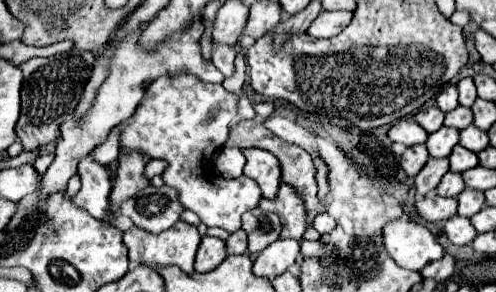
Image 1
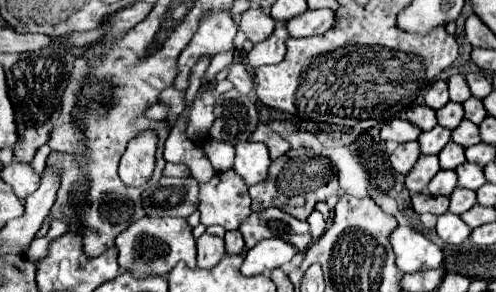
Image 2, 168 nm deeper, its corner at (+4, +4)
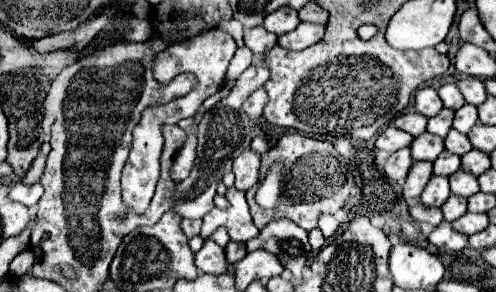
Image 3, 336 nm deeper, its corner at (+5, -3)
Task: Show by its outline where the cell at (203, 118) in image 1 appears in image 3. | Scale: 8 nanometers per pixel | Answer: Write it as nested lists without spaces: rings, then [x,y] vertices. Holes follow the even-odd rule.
[[[230,186],[226,190],[226,200],[230,202],[228,208],[214,208],[204,216],[202,222],[202,238],[208,238],[216,228],[226,228],[230,234],[230,240],[236,242],[248,242],[254,238],[260,230],[254,226],[248,202],[240,190]]]

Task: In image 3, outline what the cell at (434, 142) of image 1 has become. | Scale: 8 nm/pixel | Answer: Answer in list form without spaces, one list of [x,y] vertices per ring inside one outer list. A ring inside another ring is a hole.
[[[424,132],[422,136],[414,138],[410,150],[414,160],[434,160],[444,150],[444,138]]]

